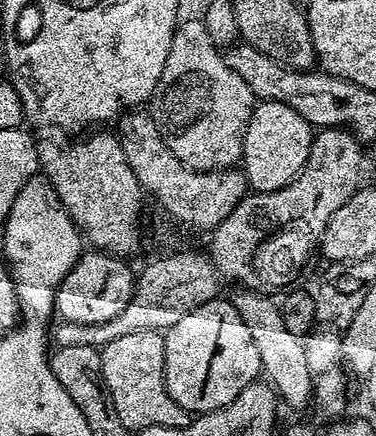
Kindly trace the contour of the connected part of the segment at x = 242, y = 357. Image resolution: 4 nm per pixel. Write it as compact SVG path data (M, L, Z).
M228 299L208 300L203 306L179 318L175 326L166 328L165 385L167 394L194 414L214 412L239 398L248 384L262 375L259 350L243 318Z

